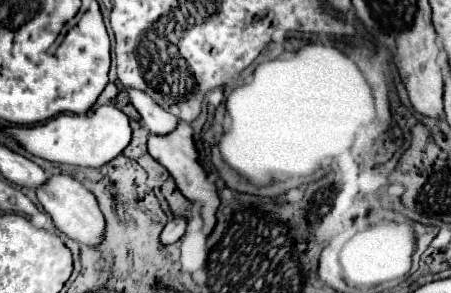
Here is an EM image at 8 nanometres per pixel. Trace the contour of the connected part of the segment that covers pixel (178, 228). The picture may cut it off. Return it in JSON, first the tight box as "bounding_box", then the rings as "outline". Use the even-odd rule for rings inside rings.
{"bounding_box":[160,215,188,245],"outline":[[[172,215],[172,217],[168,219],[168,223],[166,223],[166,227],[164,227],[162,235],[160,235],[160,241],[162,241],[164,245],[176,243],[176,241],[178,241],[178,239],[184,235],[184,231],[186,231],[186,225],[188,225],[186,217]]]}

